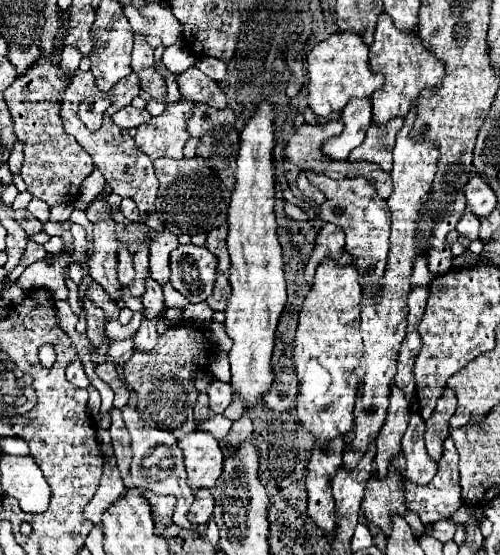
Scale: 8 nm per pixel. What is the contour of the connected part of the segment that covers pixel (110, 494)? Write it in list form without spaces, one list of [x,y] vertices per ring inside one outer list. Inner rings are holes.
[[[108,457],[96,495],[90,501],[90,505],[86,505],[86,517],[90,517],[94,525],[102,523],[102,513],[122,495],[122,491],[124,491],[124,483],[116,467],[116,457]]]

